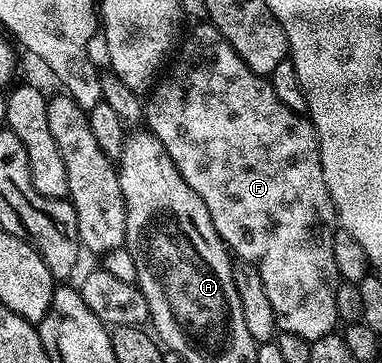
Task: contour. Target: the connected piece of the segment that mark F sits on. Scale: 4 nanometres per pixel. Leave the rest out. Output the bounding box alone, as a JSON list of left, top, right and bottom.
[145,25,341,341]

